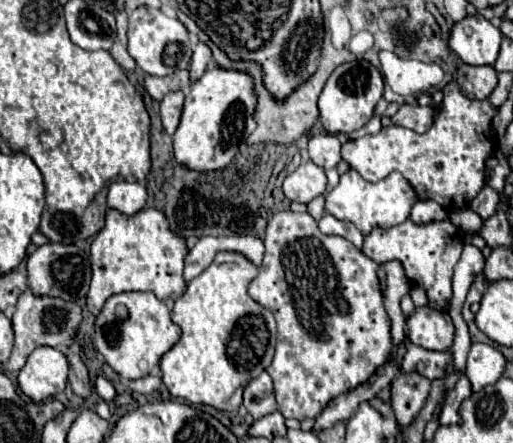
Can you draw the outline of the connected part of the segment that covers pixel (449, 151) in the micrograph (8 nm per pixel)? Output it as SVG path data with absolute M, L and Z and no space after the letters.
M455 81L447 83L445 99L439 107L433 127L417 135L405 127L383 127L375 135L351 139L343 145L343 159L357 169L367 181L379 181L391 171L401 171L413 185L417 199L433 199L445 209L465 209L479 195L485 185L485 161L493 153L491 119L495 109L489 101L469 99L461 93Z

